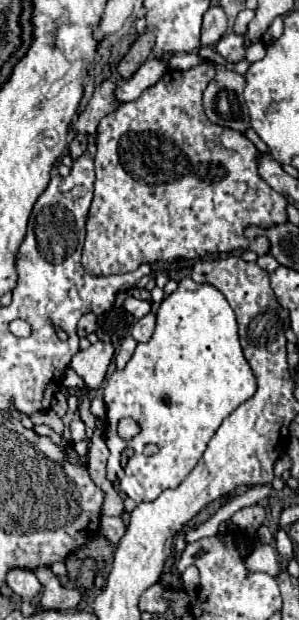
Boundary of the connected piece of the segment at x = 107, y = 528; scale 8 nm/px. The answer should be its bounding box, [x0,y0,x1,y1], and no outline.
[101,517,127,545]

